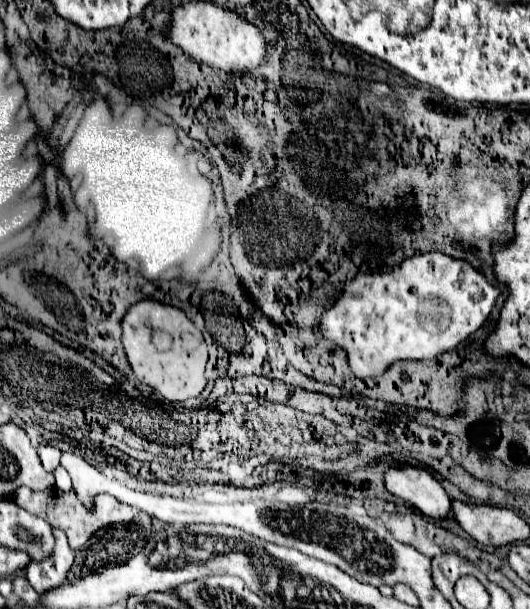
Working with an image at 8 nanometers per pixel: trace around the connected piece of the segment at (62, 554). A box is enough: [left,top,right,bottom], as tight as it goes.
[26,529,74,593]

